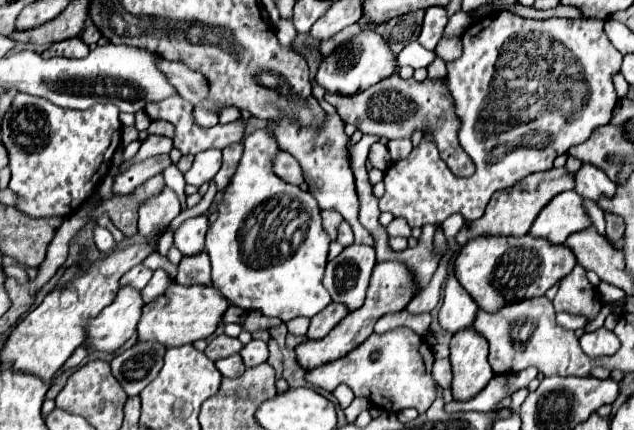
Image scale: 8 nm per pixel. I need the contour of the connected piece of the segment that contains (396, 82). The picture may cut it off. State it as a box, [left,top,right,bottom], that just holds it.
[325,73,475,177]

